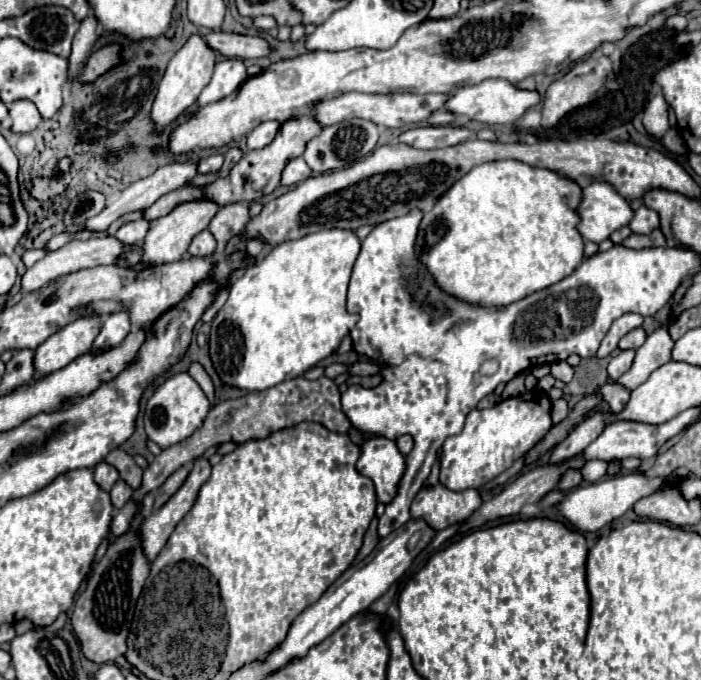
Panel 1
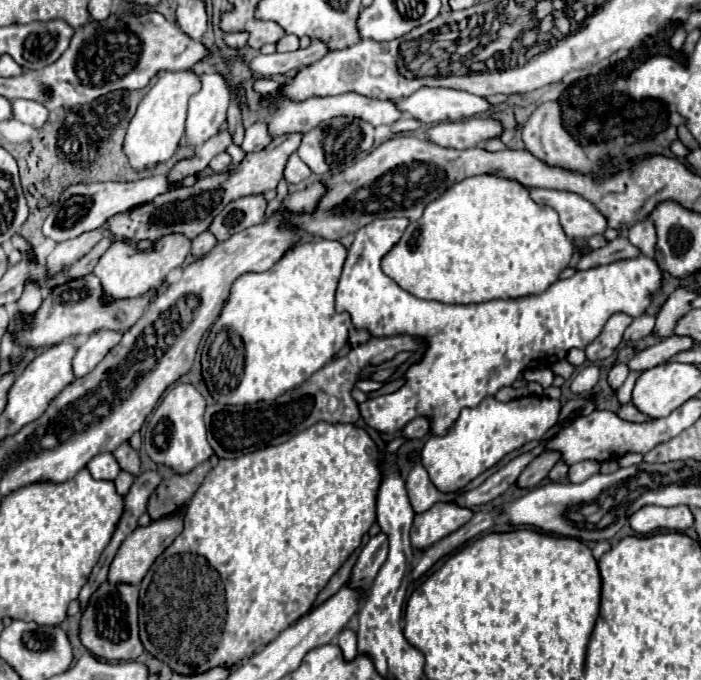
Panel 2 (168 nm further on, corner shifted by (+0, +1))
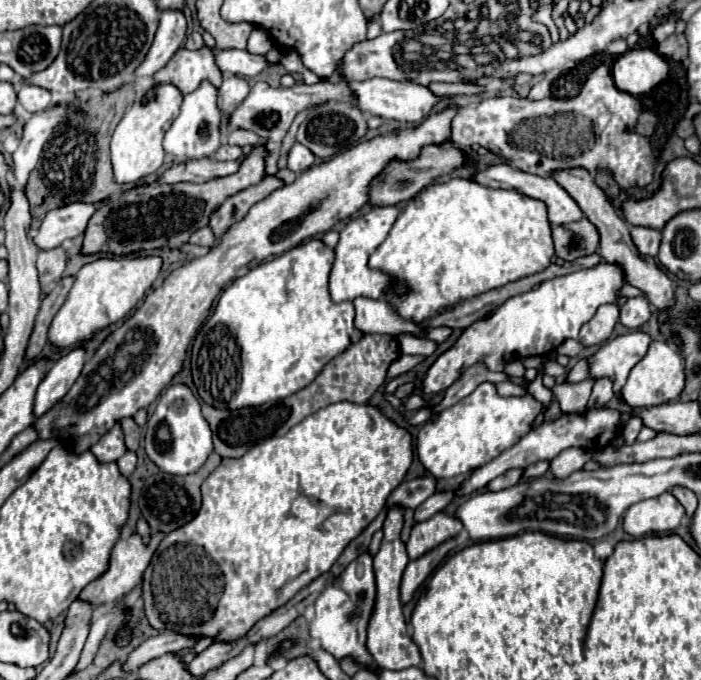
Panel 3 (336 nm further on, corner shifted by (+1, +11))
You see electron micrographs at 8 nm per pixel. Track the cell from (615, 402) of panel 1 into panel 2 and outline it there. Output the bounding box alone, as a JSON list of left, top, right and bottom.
[616,402,648,422]

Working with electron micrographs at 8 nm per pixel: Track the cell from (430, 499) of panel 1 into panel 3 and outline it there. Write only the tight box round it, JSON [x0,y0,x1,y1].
[407,512,463,560]

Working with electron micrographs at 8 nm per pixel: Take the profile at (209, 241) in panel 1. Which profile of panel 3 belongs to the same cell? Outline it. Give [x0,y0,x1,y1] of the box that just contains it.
[189,226,215,246]

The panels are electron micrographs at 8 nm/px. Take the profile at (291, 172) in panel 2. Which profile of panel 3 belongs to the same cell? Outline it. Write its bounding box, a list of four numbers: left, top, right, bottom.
[287,142,315,174]

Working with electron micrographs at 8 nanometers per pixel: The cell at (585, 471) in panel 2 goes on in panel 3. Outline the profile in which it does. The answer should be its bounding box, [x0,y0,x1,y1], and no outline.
[549,448,589,480]

